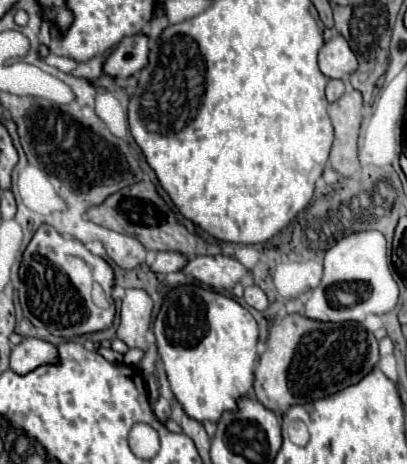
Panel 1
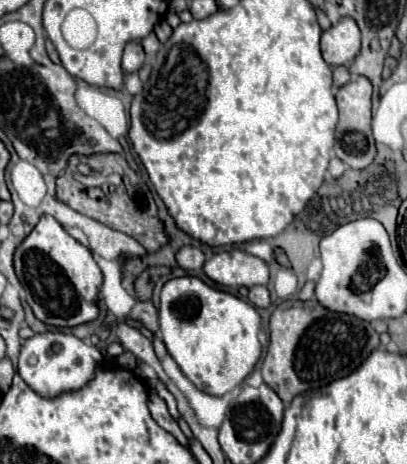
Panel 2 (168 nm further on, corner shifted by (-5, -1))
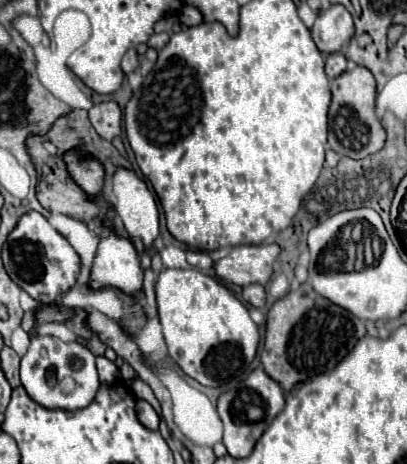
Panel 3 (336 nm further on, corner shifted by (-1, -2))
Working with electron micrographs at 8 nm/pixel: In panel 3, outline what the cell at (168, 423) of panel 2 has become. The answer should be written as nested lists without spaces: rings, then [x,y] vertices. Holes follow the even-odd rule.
[[[139,399],[137,405],[135,405],[135,413],[137,413],[137,419],[139,419],[141,425],[145,425],[151,431],[157,431],[157,427],[159,427],[159,415],[157,415],[157,411],[147,401]]]

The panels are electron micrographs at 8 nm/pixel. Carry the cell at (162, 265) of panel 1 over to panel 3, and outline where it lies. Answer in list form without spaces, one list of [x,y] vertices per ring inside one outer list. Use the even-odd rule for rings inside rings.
[[[187,251],[187,263],[199,271],[211,271],[213,269],[213,259],[205,251]]]

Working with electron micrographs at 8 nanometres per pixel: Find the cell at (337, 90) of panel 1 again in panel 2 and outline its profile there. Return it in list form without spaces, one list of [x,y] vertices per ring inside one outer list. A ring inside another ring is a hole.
[[[345,66],[333,68],[333,88],[341,88],[349,82],[349,70]]]

